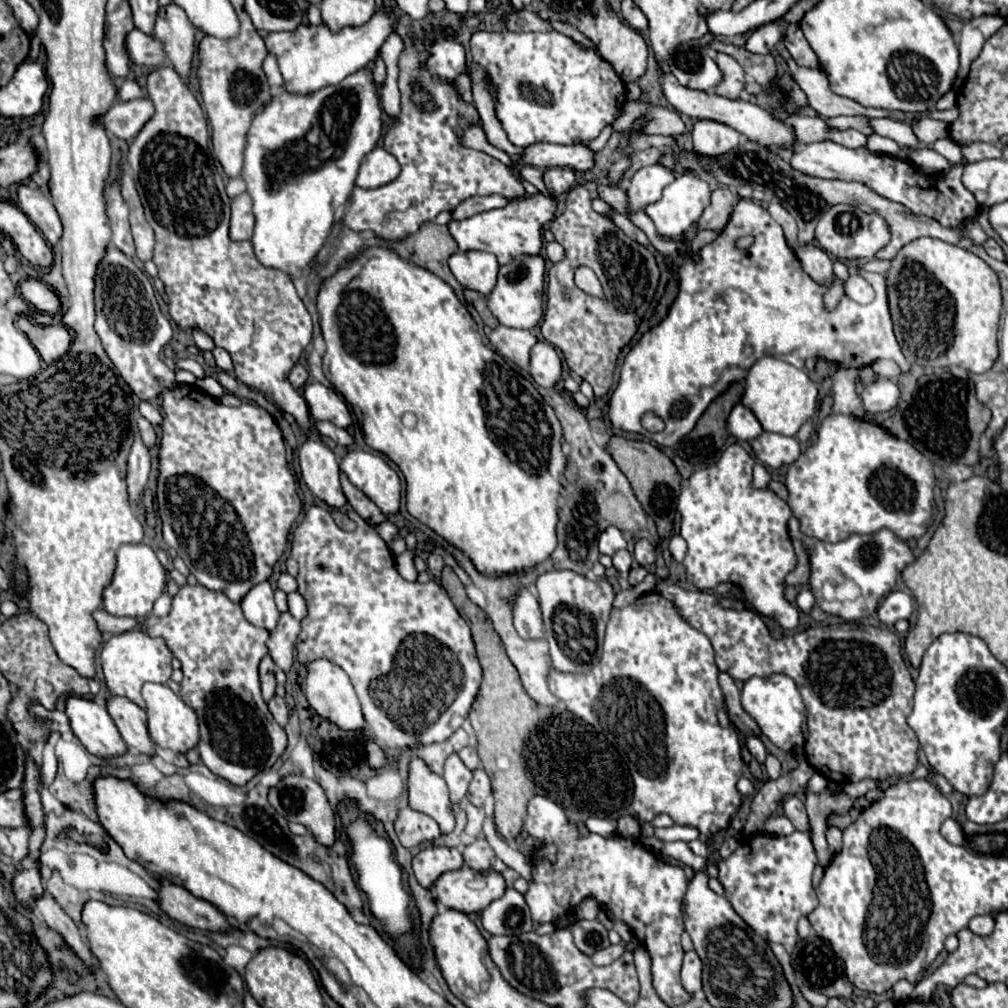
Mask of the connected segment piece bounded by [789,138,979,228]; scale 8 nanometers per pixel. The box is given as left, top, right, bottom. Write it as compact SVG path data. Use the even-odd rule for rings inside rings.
M941 138L941 140L937 140L933 144L933 150L937 150L951 164L955 164L947 176L925 176L925 174L917 172L915 168L911 168L911 164L907 160L899 160L899 158L893 158L893 156L875 154L875 152L871 152L867 148L851 150L851 148L845 148L845 146L835 144L835 142L807 144L799 152L793 154L793 158L791 158L789 164L797 172L803 172L803 174L815 176L815 178L841 178L841 180L863 182L863 184L871 186L877 194L881 194L881 196L885 196L889 200L895 200L895 202L907 206L915 214L925 214L925 216L941 222L943 226L961 228L965 220L975 218L977 208L979 208L975 196L961 182L963 166L957 164L963 158L961 148L951 138Z

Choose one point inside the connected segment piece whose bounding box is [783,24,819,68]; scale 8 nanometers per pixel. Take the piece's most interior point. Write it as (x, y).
(795, 42)

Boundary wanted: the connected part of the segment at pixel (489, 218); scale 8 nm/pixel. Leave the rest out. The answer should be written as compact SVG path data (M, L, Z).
M541 192L533 196L523 196L511 200L505 208L489 210L475 214L465 220L451 220L449 222L449 232L459 244L461 252L467 250L485 250L497 256L499 264L507 264L515 256L521 254L539 254L543 246L543 226L549 224L555 218L557 210L557 200L547 198Z

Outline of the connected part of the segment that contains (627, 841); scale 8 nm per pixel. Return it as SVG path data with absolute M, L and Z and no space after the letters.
M535 796L529 806L527 806L527 818L525 818L525 830L543 842L543 846L535 852L533 858L533 876L535 882L529 884L529 892L525 894L525 900L531 908L531 918L539 924L545 922L555 922L555 918L563 916L573 910L583 898L593 896L601 908L609 910L617 918L621 918L633 932L633 936L649 950L651 960L653 960L653 986L659 994L659 998L667 1006L681 1006L687 1000L691 1000L689 992L681 986L681 964L683 964L683 948L681 948L681 934L683 934L683 910L681 902L687 890L687 878L685 872L679 866L665 864L657 856L653 856L645 846L641 846L633 838L623 838L623 836L609 836L603 838L599 834L589 834L589 836L579 836L577 828L569 824L565 818L565 812L551 802L545 796Z

